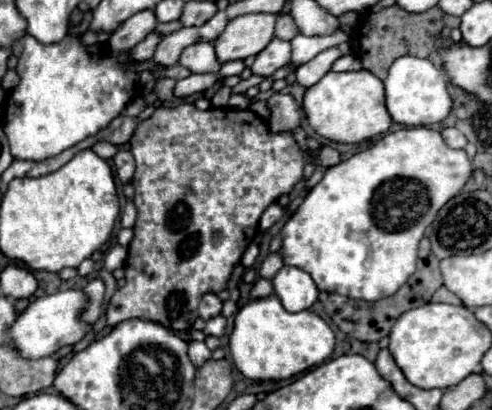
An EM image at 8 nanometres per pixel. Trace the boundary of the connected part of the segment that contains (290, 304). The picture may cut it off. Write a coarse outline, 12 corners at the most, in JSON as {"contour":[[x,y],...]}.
{"contour":[[283,266],[271,282],[285,310],[311,308],[319,296],[301,268]]}

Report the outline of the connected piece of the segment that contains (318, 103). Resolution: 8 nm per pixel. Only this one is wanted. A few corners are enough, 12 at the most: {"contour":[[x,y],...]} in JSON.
{"contour":[[329,70],[303,94],[309,126],[357,144],[391,126],[383,82]]}

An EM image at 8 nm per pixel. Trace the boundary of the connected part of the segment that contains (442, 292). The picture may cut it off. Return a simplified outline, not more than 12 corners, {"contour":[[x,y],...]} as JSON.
{"contour":[[441,286],[431,302],[461,304],[461,300]]}

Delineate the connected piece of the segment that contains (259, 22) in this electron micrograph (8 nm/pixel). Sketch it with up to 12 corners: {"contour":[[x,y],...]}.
{"contour":[[275,14],[233,18],[215,40],[225,64],[273,40]]}

